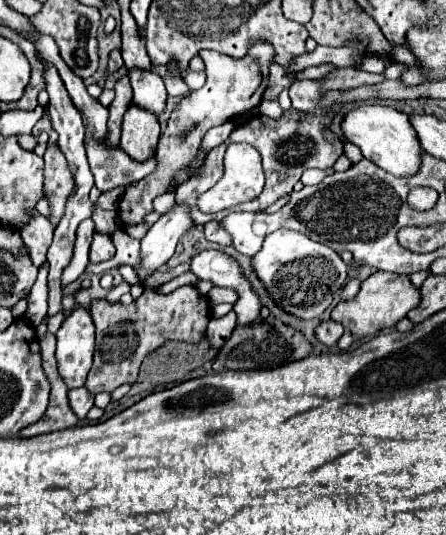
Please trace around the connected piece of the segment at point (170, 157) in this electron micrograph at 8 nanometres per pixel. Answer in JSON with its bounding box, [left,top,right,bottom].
[120,42,274,224]

